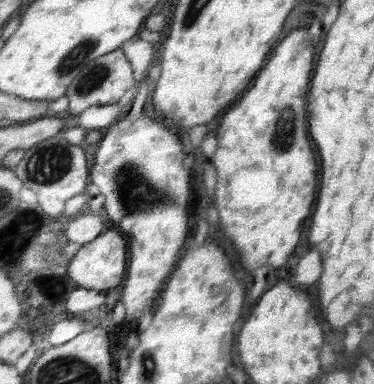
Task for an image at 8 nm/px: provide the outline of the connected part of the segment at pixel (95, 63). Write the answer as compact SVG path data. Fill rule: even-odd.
M122 49L106 53L84 64L84 67L77 72L65 93L65 96L69 99L67 113L77 116L87 107L93 105L112 105L120 102L124 93L133 93L133 91L130 91L130 87L134 87L134 83L136 83L134 71L132 71L131 63L124 56Z

